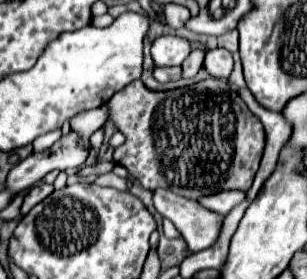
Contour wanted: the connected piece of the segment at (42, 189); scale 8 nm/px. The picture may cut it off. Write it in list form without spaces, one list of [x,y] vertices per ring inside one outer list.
[[[36,184],[34,188],[30,188],[30,192],[26,194],[24,198],[24,204],[22,204],[22,216],[28,214],[30,208],[34,208],[38,202],[42,202],[46,196],[50,196],[54,192],[54,186],[52,184]]]

